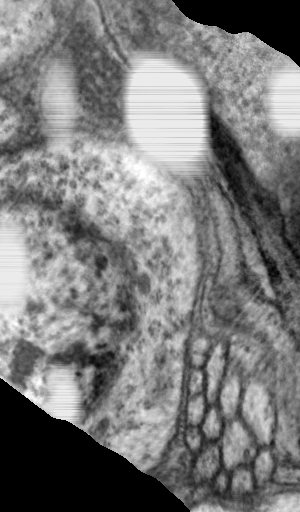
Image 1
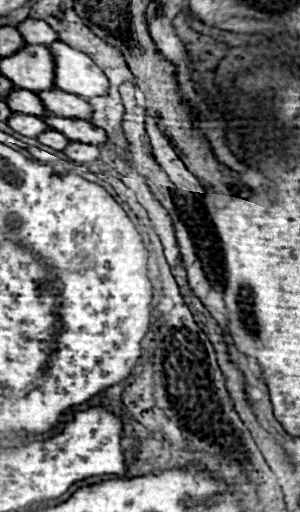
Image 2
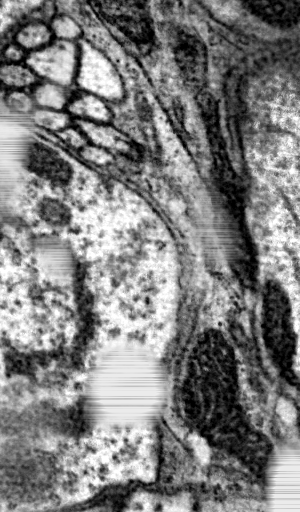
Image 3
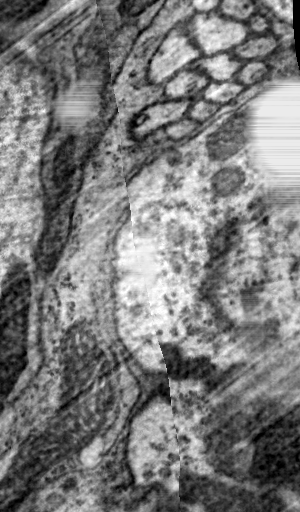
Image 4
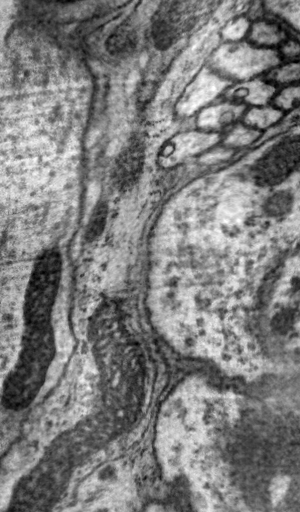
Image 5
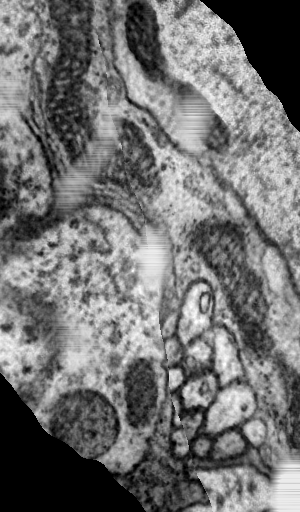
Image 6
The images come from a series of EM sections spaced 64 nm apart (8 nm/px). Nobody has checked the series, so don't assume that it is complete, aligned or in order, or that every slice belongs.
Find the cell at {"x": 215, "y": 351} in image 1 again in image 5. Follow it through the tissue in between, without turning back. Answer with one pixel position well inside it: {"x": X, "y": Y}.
{"x": 189, "y": 144}

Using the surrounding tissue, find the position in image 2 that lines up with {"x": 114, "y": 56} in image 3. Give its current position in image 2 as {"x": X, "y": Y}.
{"x": 104, "y": 62}

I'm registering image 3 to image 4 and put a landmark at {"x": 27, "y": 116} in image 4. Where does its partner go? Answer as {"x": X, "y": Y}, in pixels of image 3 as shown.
{"x": 255, "y": 113}

